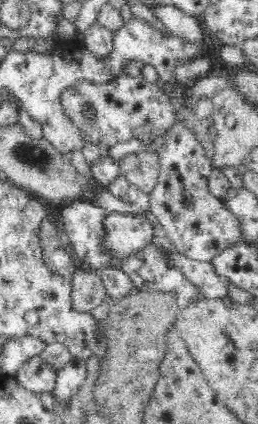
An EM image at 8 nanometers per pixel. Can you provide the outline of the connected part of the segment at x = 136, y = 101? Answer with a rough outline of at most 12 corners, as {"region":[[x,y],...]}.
{"region":[[121,74],[63,87],[66,116],[109,147],[175,124],[169,96]]}

